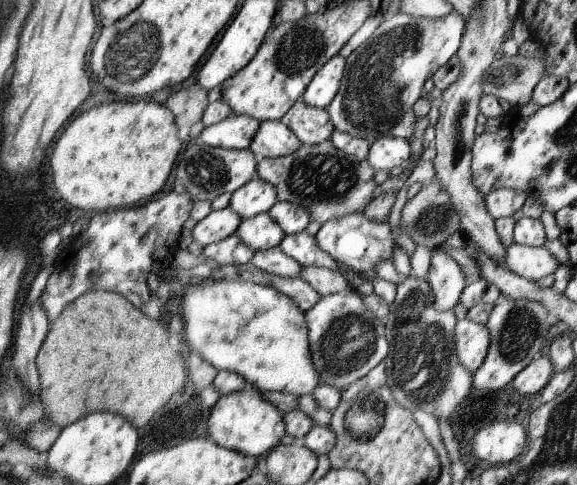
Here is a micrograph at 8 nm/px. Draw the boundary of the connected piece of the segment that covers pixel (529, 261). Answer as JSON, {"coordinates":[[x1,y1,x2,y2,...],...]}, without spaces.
{"coordinates":[[514,242,506,249,506,267,522,278,538,282,554,274,559,262,544,245,529,247]]}

